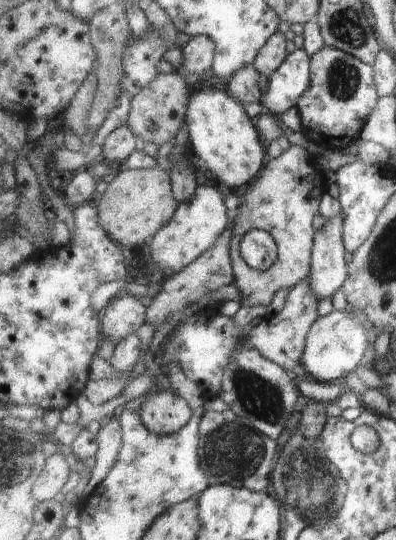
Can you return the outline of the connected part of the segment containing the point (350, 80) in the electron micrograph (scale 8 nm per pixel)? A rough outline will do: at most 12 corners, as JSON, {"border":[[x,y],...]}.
{"border":[[327,46],[312,57],[303,132],[335,150],[380,101],[375,67]]}

